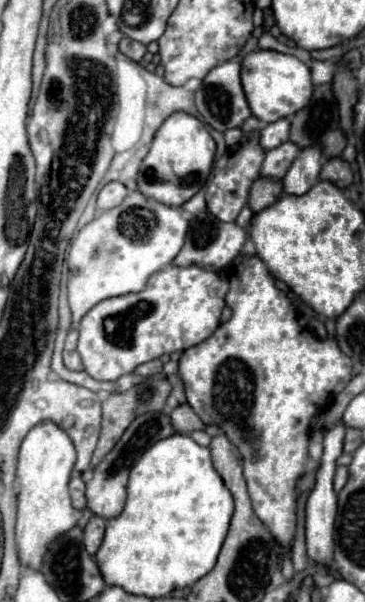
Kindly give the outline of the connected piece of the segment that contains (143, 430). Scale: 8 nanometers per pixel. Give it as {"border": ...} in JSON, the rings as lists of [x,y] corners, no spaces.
{"border":[[[150,412],[150,414],[136,416],[136,420],[126,428],[126,432],[122,434],[122,438],[118,440],[118,444],[94,468],[94,478],[86,484],[88,508],[94,514],[102,516],[102,518],[114,518],[114,516],[118,516],[118,512],[124,508],[124,502],[126,502],[126,484],[128,484],[130,468],[144,454],[144,450],[148,450],[150,446],[154,446],[158,440],[168,438],[170,434],[174,434],[174,430],[172,430],[170,416],[166,412]]]}

